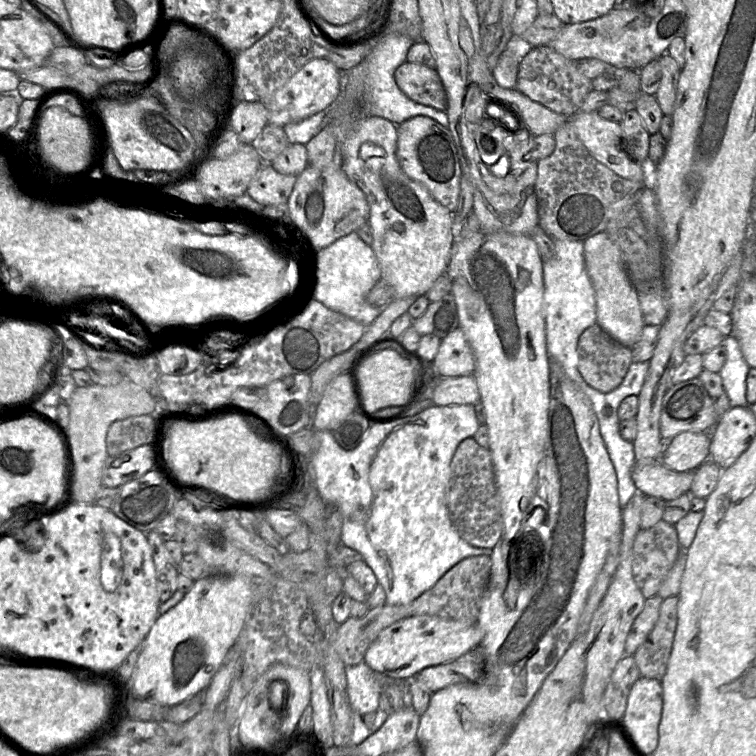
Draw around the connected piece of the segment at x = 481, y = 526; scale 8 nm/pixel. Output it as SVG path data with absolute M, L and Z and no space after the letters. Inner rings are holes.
M473 437L459 443L450 463L446 487L450 521L459 536L471 546L493 549L502 537L503 520L495 482L492 455Z

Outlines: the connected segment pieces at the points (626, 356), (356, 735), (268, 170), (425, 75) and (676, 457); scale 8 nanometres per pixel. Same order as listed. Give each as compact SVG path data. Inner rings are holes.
M597 323L588 327L579 337L577 344L578 368L586 382L600 393L610 393L624 381L633 362L632 351L610 336Z
M364 661L346 666L345 670L353 723L348 745L357 746L374 734L389 716L379 708L381 691L389 676L373 671ZM372 712L375 713L375 720L367 727L363 717Z
M263 163L251 180L247 193L262 205L285 205L295 181L296 176L280 174L270 163Z
M406 61L395 70L394 79L414 102L446 112L446 91L435 69Z
M683 432L665 442L661 463L677 472L694 471L709 459L709 432Z

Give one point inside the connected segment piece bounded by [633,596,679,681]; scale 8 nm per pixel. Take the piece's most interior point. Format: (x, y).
(652, 657)

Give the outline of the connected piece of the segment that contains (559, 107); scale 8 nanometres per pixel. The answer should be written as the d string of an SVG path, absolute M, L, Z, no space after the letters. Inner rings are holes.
M548 46L527 48L518 67L515 90L524 94L532 101L541 104L549 110L561 114L566 118L571 118L579 112L580 107L586 96L593 90L592 80L583 75L578 69L575 60L569 60L557 53Z

